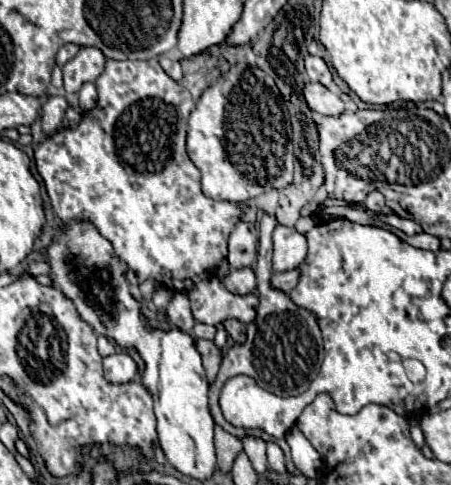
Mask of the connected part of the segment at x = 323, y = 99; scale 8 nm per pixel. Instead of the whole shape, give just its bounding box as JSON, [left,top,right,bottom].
[303,83,345,115]

